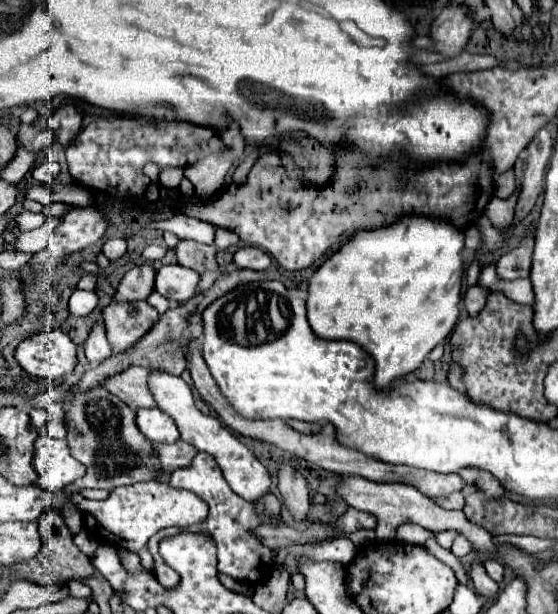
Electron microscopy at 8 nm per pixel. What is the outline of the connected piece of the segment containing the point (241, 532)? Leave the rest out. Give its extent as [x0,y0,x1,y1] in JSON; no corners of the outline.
[168,452,282,582]

